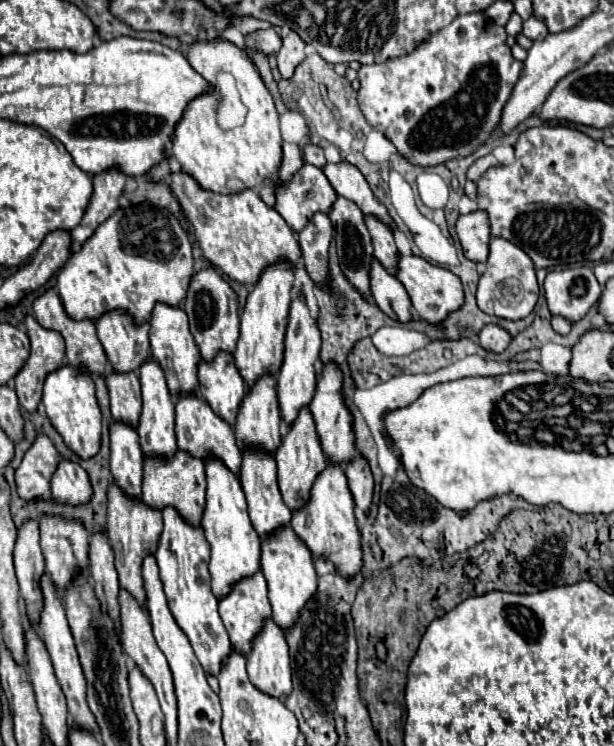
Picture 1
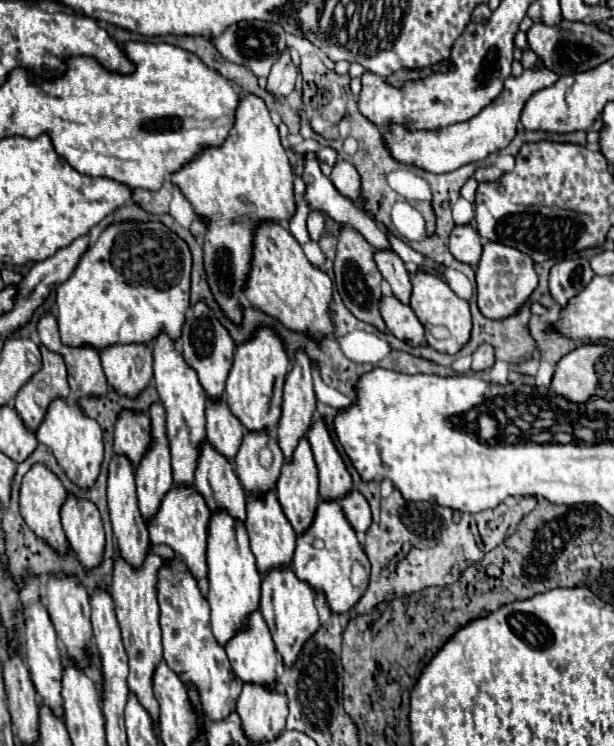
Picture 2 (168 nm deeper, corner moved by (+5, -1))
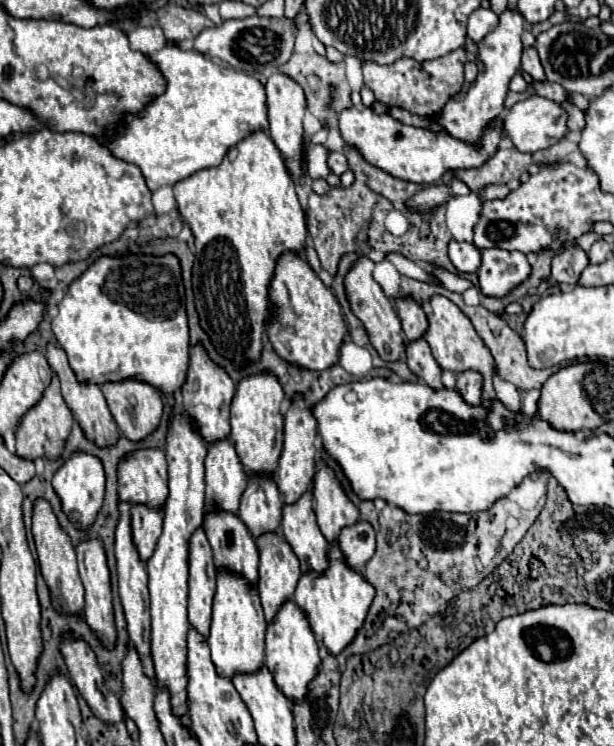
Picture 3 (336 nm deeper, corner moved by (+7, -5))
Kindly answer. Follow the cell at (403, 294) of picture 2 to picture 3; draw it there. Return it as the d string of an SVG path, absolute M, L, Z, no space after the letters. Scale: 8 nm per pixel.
M398 298L396 300L398 316L402 320L402 330L406 334L406 340L414 342L424 336L424 330L428 330L428 318L418 302L412 298Z

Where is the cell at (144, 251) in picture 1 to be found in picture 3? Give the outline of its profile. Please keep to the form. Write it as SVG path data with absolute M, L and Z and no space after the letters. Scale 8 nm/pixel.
M102 256L74 280L52 318L52 332L84 384L140 380L172 398L188 372L188 322L176 256Z

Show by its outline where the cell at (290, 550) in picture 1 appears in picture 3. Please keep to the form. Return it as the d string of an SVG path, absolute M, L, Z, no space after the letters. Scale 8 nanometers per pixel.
M292 600L286 602L276 614L276 620L268 624L266 666L274 676L278 690L290 702L304 702L304 694L308 694L308 682L312 682L312 678L316 678L316 670L320 670L320 656L318 656L316 636L312 634L306 616Z

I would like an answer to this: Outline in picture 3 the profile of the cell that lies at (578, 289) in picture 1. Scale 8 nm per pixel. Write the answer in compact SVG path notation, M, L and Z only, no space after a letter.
M574 244L564 248L552 258L552 280L558 282L562 288L574 286L580 278L580 272L588 266L586 252Z

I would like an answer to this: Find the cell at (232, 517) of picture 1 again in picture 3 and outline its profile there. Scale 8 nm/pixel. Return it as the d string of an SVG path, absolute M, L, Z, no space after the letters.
M226 568L218 570L218 588L214 596L208 646L212 652L212 662L222 678L232 680L236 674L254 674L264 666L264 630L266 620L252 582L240 574L228 572Z

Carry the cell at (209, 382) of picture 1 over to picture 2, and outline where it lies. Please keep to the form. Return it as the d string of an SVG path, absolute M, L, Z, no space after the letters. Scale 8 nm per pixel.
M212 400L206 406L206 438L210 444L234 460L240 440L244 436L242 422L232 414L230 406L224 400Z

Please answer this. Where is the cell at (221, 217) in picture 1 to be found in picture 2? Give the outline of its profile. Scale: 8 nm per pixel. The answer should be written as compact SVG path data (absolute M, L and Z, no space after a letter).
M262 220L254 228L252 262L242 292L268 316L278 318L294 332L308 332L310 336L316 332L332 332L332 320L328 314L328 302L332 300L332 280L328 274L308 262L296 238L280 222Z

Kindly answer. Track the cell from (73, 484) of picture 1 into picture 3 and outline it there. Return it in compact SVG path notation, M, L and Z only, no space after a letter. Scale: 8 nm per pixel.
M98 538L84 540L76 548L76 556L78 556L80 578L82 578L82 584L86 588L86 606L84 606L86 622L94 630L98 640L108 650L112 650L116 646L116 626L114 626L114 610L112 610L112 594L110 594L110 572L108 572L108 566L106 566L106 556L104 556L102 542Z

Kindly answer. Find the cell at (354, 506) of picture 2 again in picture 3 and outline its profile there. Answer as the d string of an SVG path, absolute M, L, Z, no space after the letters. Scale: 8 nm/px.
M358 520L354 526L346 526L338 538L340 552L344 554L344 562L354 570L360 570L376 552L376 536L368 522Z

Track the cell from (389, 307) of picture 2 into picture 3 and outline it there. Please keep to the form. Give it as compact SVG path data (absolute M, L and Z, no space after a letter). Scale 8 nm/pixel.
M420 338L416 342L408 342L406 364L424 384L432 386L434 390L442 390L444 388L444 384L442 384L442 368L434 360L426 340Z

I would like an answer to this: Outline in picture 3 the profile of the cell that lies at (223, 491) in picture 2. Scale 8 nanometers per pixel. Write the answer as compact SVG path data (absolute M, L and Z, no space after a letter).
M216 512L206 516L204 530L214 552L214 564L220 566L220 562L224 562L224 566L232 566L232 570L248 574L256 586L258 550L244 522L230 512Z

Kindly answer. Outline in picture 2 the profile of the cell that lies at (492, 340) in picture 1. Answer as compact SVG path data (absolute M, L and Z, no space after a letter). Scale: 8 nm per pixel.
M482 344L478 346L478 350L472 354L472 370L486 370L494 364L496 354L494 354L494 346L490 344Z

